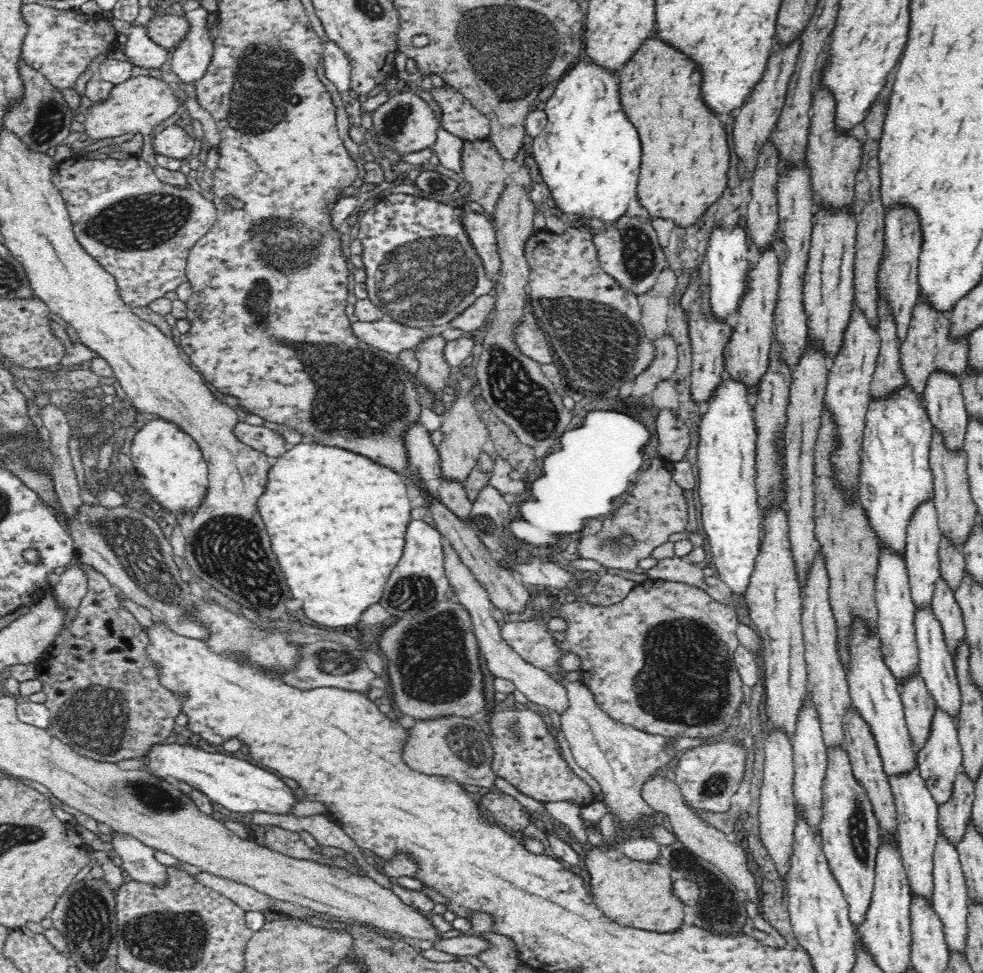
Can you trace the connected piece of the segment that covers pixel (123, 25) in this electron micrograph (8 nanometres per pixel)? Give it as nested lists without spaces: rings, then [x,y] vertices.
[[[108,17],[108,21],[118,33],[127,35],[128,40],[122,51],[134,70],[160,70],[166,64],[167,50],[154,44],[146,35],[144,27],[134,27],[129,22],[117,18]]]

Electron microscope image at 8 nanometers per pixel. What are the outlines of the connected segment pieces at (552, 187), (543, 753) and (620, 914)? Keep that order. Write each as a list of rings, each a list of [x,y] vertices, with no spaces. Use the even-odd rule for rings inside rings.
[[[580,61],[545,99],[547,123],[530,146],[530,155],[556,208],[578,216],[586,226],[594,220],[602,226],[616,224],[636,198],[640,140],[620,110],[617,75],[604,74],[592,62]]]
[[[512,695],[499,703],[491,720],[494,738],[494,764],[492,769],[500,778],[506,779],[520,792],[538,802],[556,802],[558,800],[577,800],[581,804],[590,804],[593,793],[580,777],[575,775],[565,760],[558,754],[555,733],[544,723],[536,707],[520,707]],[[518,721],[522,740],[517,740],[511,732],[511,725]]]
[[[603,844],[587,850],[585,865],[590,870],[592,892],[596,892],[596,904],[612,916],[612,920],[620,924],[628,924],[634,928],[656,928],[656,932],[668,932],[682,924],[682,908],[685,904],[675,893],[672,873],[674,866],[670,861],[664,864],[660,857],[652,860],[638,860],[620,852],[615,846]]]

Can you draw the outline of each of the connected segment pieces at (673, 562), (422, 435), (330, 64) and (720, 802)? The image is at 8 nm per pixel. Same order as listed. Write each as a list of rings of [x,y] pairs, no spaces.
[[[676,555],[657,560],[656,565],[647,570],[650,579],[684,582],[704,589],[702,575],[706,570],[702,565],[693,564]]]
[[[421,423],[407,432],[407,444],[410,445],[411,464],[419,469],[423,482],[439,477],[441,473],[434,470],[440,463],[439,451],[430,442],[430,433]]]
[[[329,36],[326,42],[322,42],[322,54],[324,59],[325,75],[336,86],[341,94],[350,89],[351,64],[343,48],[334,42]]]
[[[720,735],[707,740],[701,746],[681,752],[673,765],[675,784],[680,789],[684,804],[695,811],[728,812],[730,798],[738,792],[744,780],[748,764],[748,747],[744,746],[743,736]]]

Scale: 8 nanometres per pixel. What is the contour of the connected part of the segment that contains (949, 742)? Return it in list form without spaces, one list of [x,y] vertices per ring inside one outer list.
[[[936,712],[935,722],[932,724],[932,734],[928,738],[927,747],[919,751],[919,775],[924,779],[934,802],[942,807],[950,802],[955,789],[956,779],[962,774],[963,752],[957,735],[957,726],[948,716]]]

